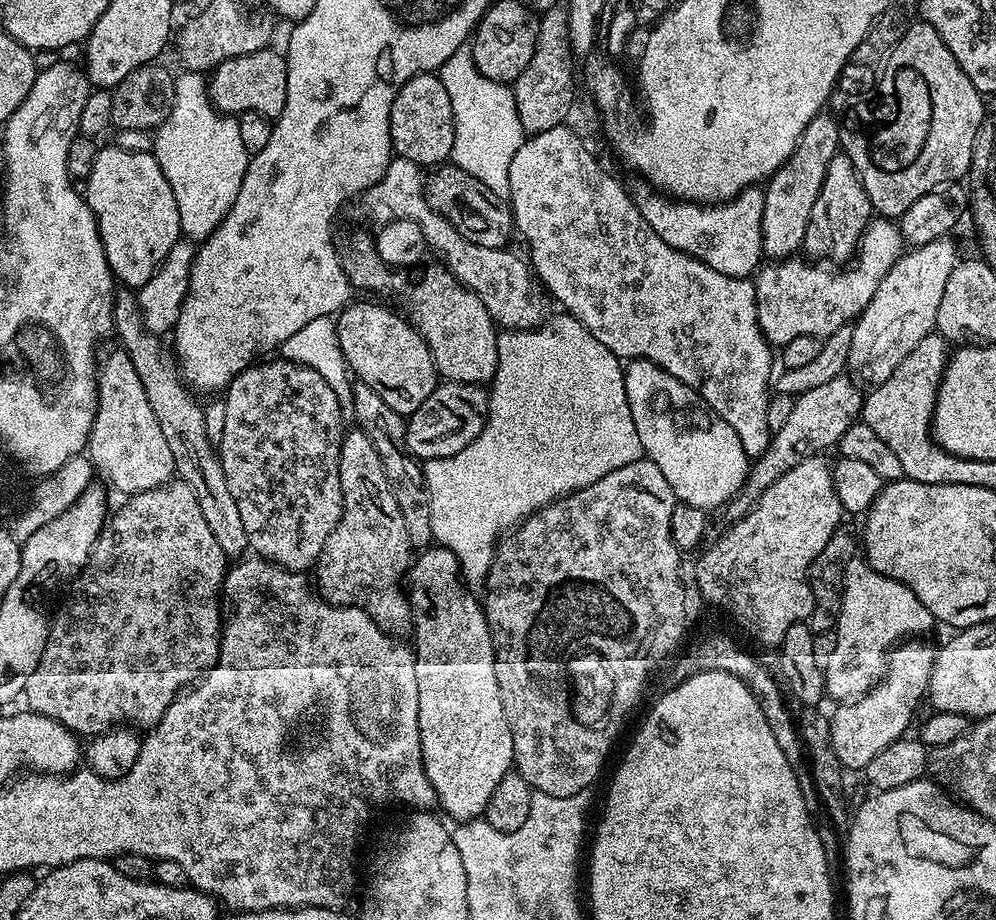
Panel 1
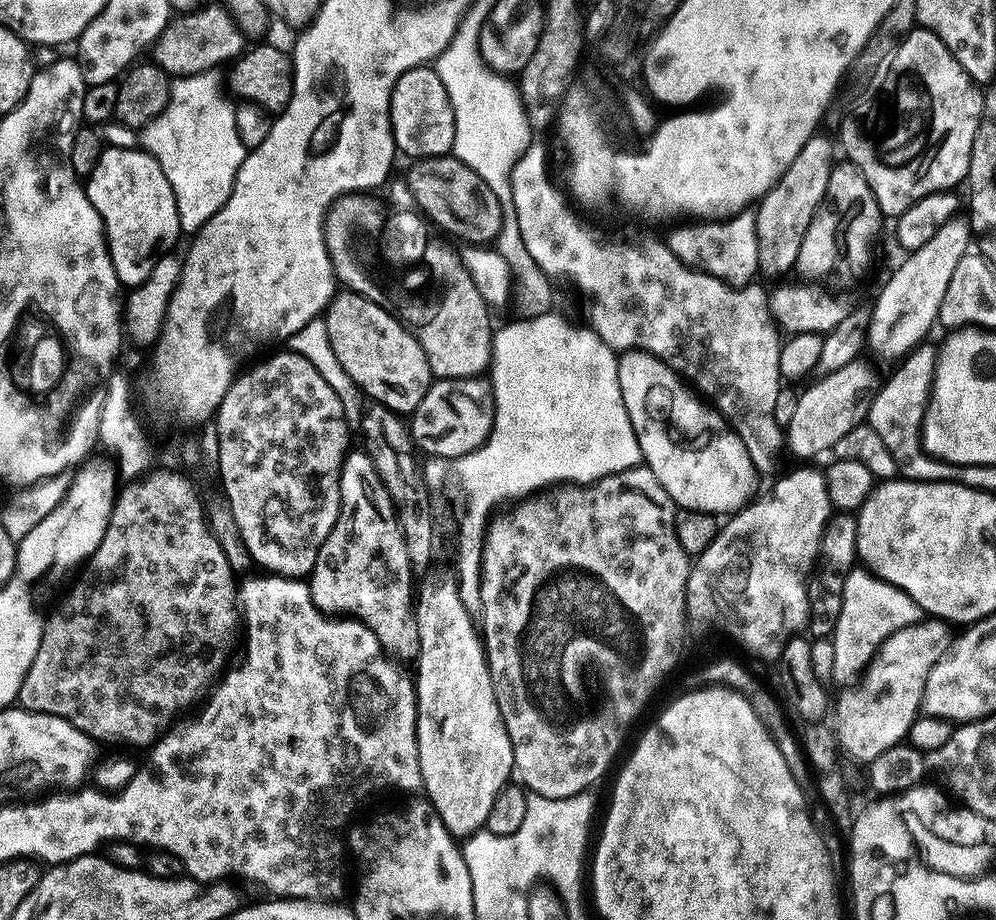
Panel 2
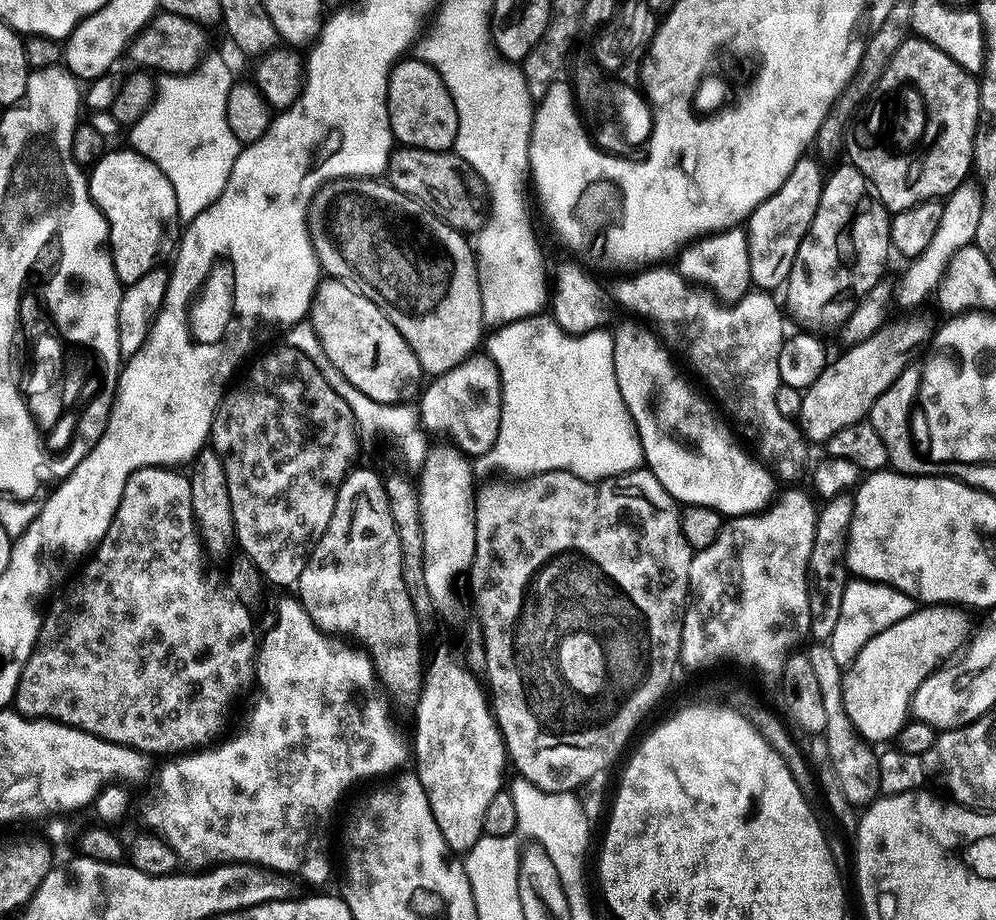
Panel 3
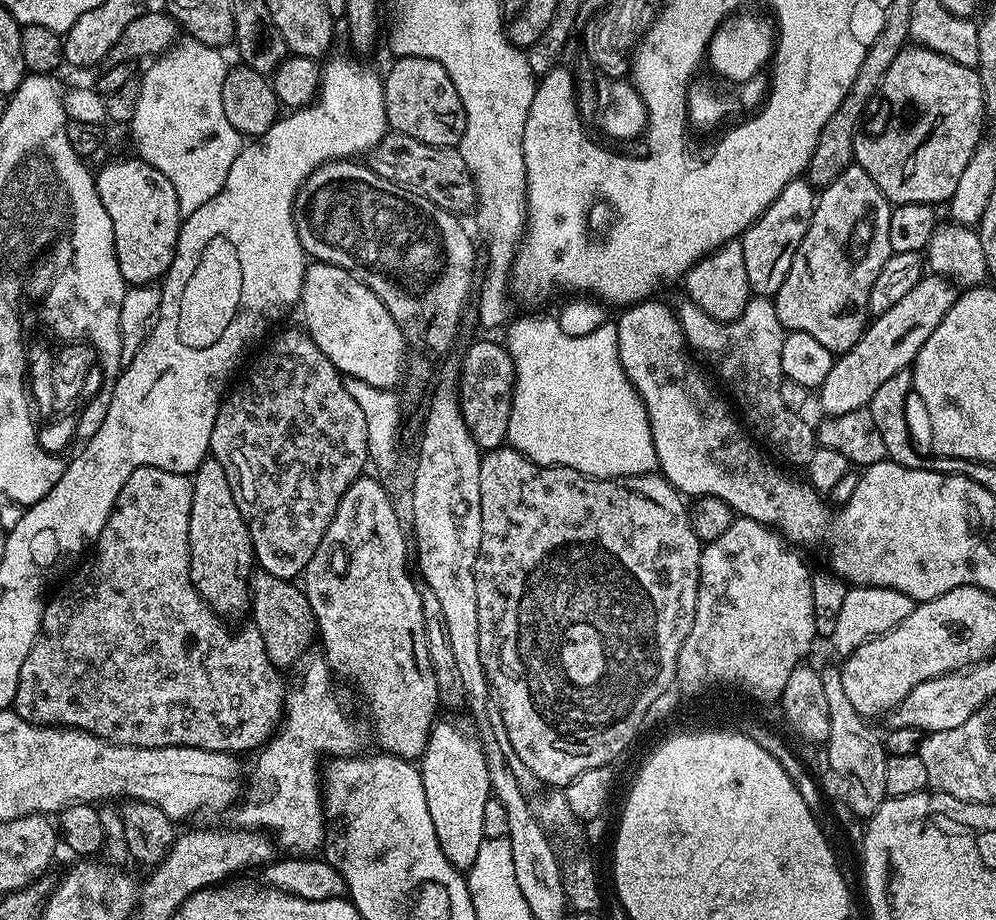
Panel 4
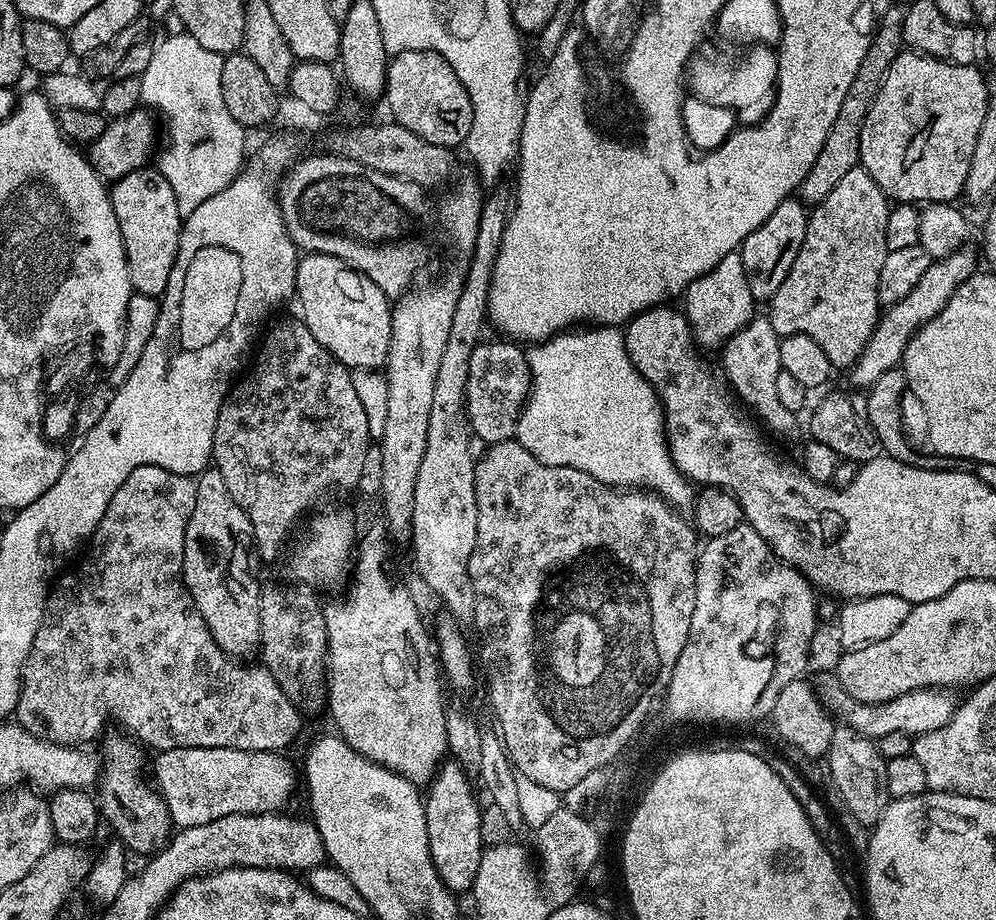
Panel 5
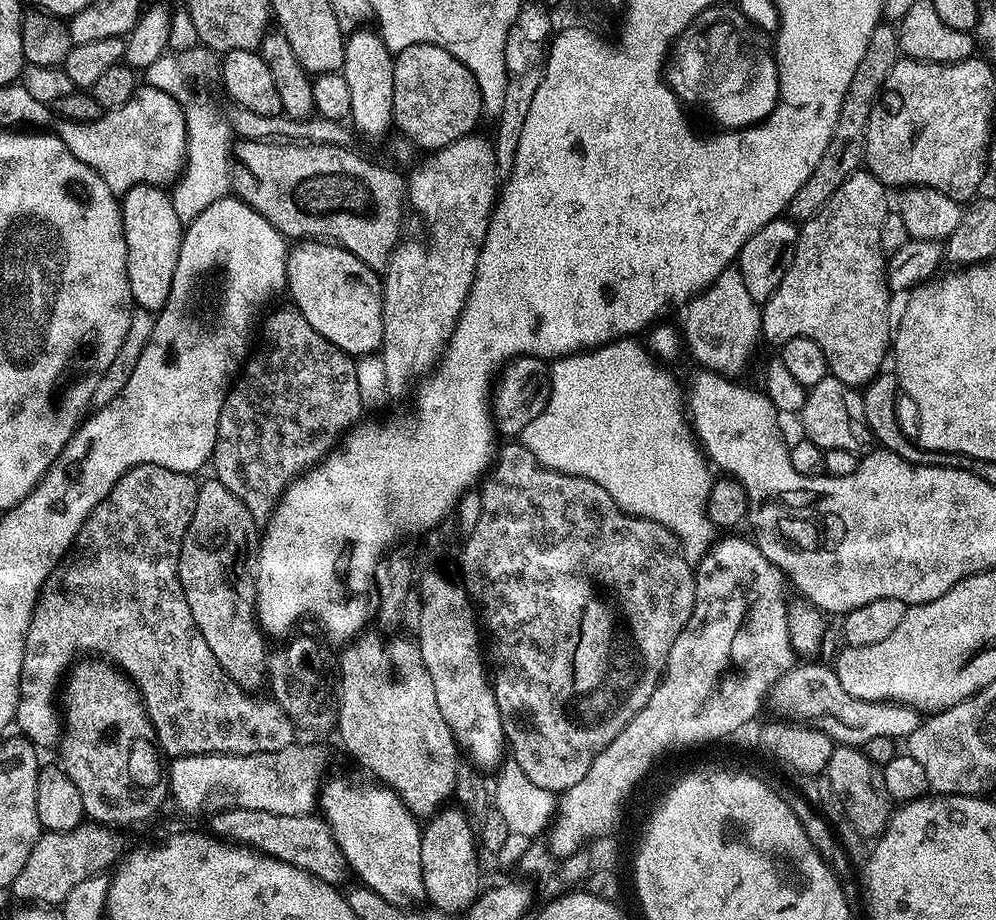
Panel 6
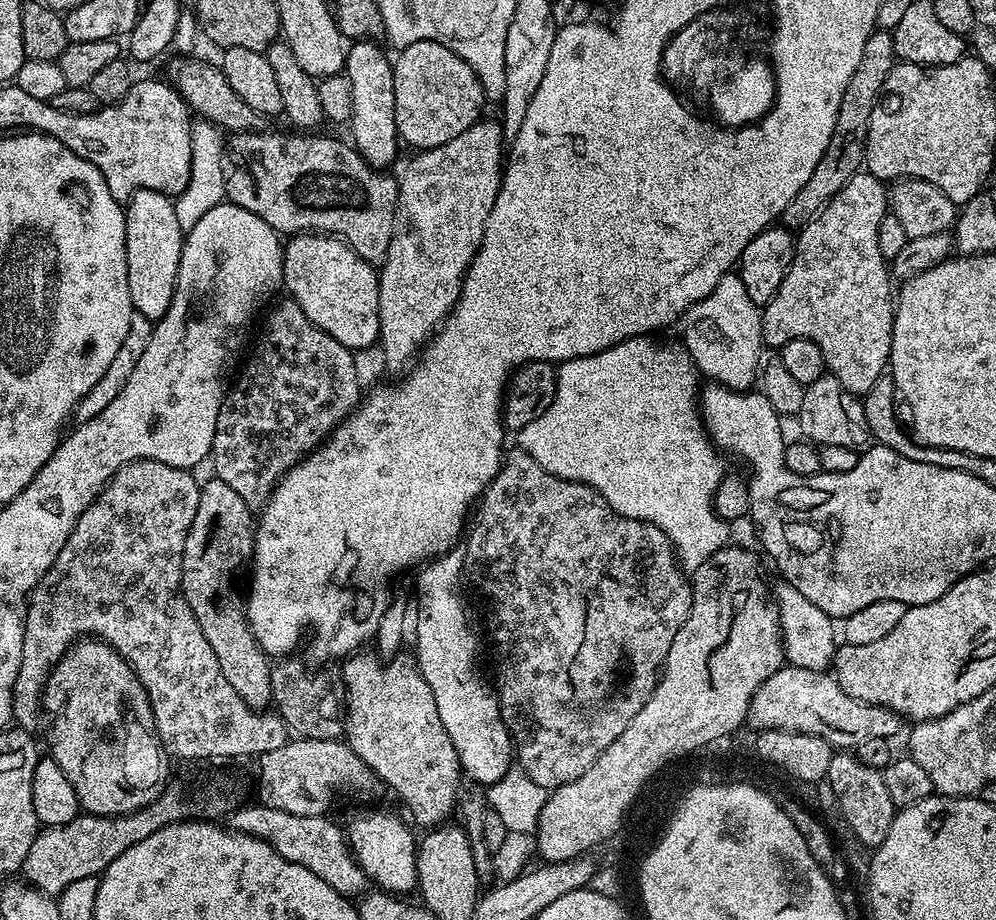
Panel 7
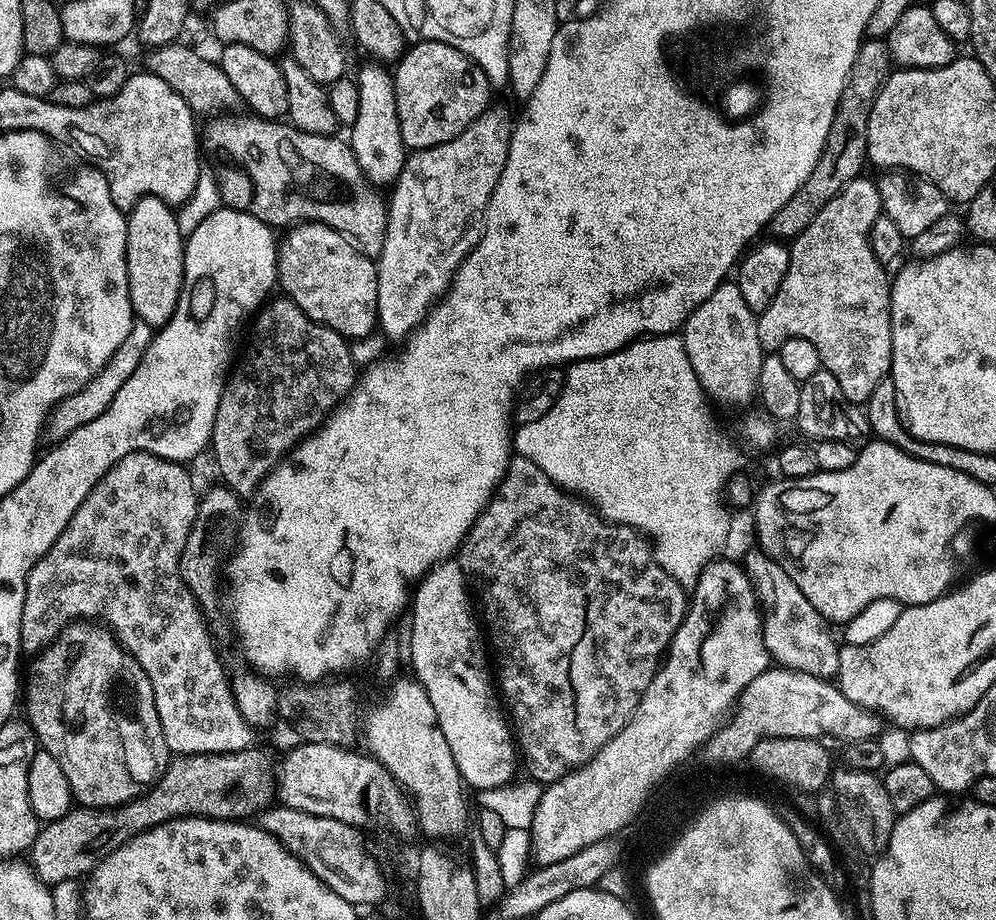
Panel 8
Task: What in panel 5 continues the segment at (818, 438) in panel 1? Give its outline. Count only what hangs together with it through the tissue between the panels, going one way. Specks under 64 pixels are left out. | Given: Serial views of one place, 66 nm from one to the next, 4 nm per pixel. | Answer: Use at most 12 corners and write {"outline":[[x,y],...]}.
{"outline":[[972,246],[933,260],[902,302],[883,309],[850,369],[871,388],[903,361],[918,329],[978,271]]}

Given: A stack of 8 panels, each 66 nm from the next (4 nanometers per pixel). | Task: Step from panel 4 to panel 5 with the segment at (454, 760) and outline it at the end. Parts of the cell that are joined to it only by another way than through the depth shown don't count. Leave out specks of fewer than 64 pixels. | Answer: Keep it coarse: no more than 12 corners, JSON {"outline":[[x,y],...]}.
{"outline":[[444,762],[423,797],[434,870],[471,889],[486,847],[482,804]]}

